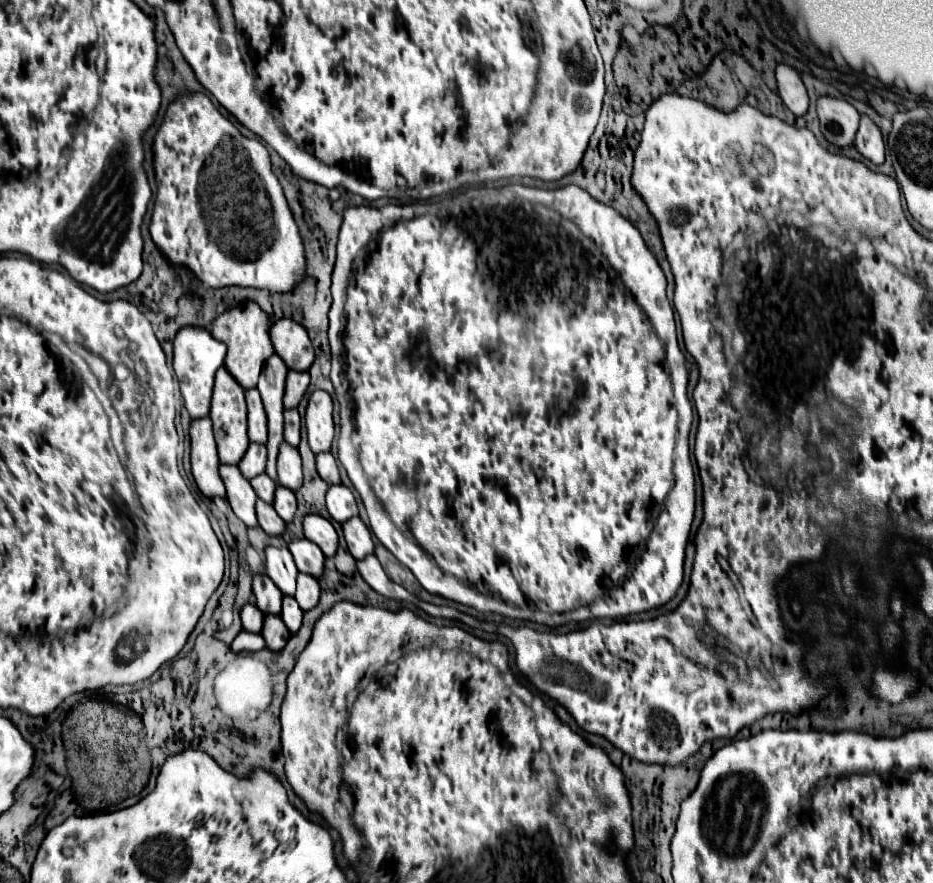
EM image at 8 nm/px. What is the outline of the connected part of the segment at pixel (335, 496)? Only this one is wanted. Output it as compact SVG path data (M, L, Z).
M331 484L327 490L327 510L341 524L357 516L357 502L353 492L343 484Z

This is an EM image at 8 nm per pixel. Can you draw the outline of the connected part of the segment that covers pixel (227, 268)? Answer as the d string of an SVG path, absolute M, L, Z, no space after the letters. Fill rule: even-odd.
M181 94L167 108L153 150L159 186L149 232L171 264L185 264L205 286L211 274L221 272L233 272L237 276L231 286L253 286L273 292L287 292L301 282L305 274L301 236L281 184L271 170L267 148L259 140L241 136L205 94Z

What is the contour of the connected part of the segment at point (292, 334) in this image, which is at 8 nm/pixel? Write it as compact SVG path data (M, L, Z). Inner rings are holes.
M277 320L271 326L271 340L275 352L285 360L291 370L307 370L313 364L315 352L307 330L293 320Z

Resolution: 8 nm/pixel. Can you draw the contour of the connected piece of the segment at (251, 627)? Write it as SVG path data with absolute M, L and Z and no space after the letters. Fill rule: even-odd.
M245 604L241 610L241 622L247 632L261 632L263 612L259 612L259 608L255 608L255 604Z

